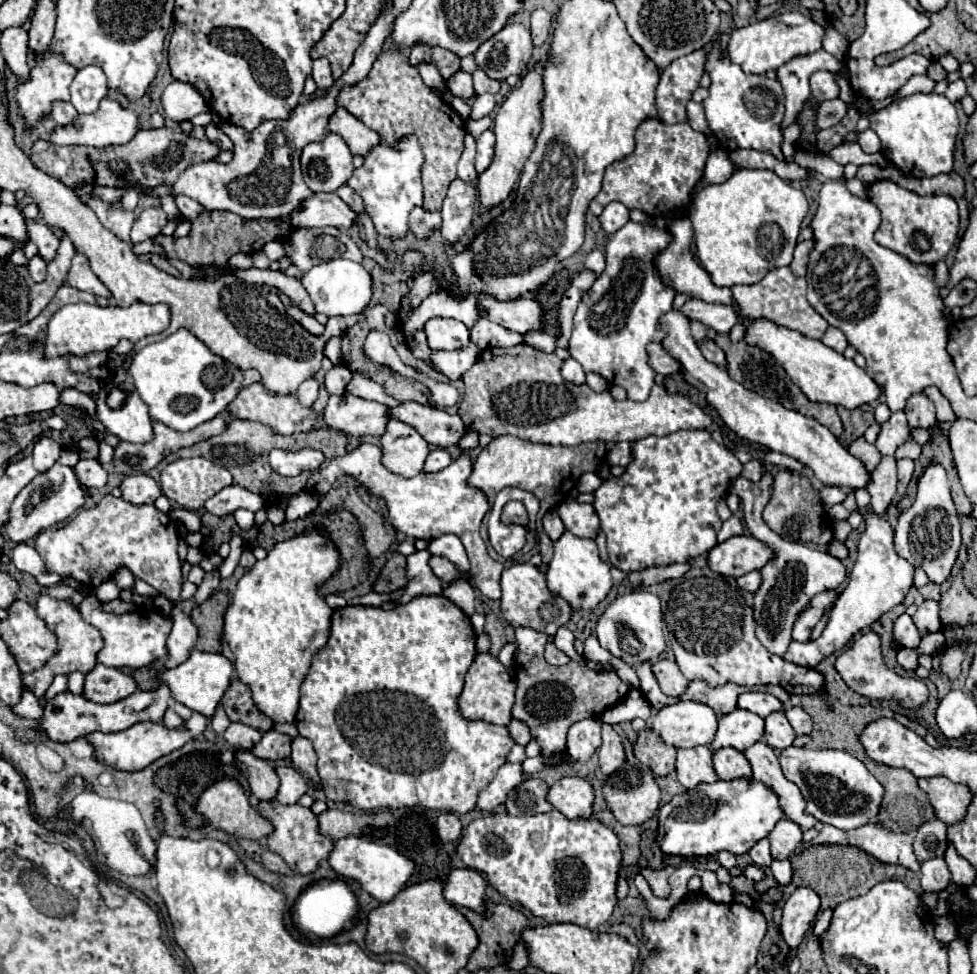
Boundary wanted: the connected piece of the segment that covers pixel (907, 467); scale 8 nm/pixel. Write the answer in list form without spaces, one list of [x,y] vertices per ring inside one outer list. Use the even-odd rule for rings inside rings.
[[[904,458],[904,460],[898,460],[898,494],[896,494],[896,498],[892,500],[890,508],[900,506],[902,498],[904,498],[904,494],[906,494],[906,488],[908,488],[908,484],[910,484],[912,472],[914,472],[914,460],[906,460],[906,458]]]

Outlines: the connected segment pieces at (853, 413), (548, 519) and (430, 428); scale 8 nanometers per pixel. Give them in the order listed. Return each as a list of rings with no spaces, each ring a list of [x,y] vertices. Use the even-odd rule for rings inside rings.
[[[838,406],[838,414],[840,414],[842,424],[844,424],[844,432],[842,432],[842,436],[838,440],[840,440],[840,444],[844,448],[850,446],[856,438],[860,438],[864,434],[864,430],[874,422],[874,414],[864,412],[860,408],[846,410],[844,406]]]
[[[556,510],[546,512],[546,516],[542,518],[542,524],[544,524],[544,530],[546,530],[546,534],[550,536],[552,542],[556,542],[562,536],[562,532],[564,532],[564,524],[562,524],[562,520],[560,520]]]
[[[404,402],[394,410],[394,418],[410,424],[432,446],[448,448],[458,444],[466,434],[464,422],[458,414],[448,414],[436,406],[424,406],[418,402]]]

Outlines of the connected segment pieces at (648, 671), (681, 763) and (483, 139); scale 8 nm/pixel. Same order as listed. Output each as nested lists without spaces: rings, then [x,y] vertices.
[[[642,662],[638,668],[636,668],[636,674],[640,678],[640,692],[646,696],[646,700],[652,704],[652,708],[660,710],[664,706],[670,706],[670,704],[676,704],[678,700],[676,698],[670,698],[666,694],[662,694],[660,686],[658,686],[658,680],[652,672],[652,664],[650,662]]]
[[[710,746],[678,748],[676,756],[676,774],[678,782],[690,790],[704,782],[716,782],[718,776],[712,768],[712,750]]]
[[[486,130],[478,140],[476,140],[476,172],[484,172],[494,158],[494,132]]]

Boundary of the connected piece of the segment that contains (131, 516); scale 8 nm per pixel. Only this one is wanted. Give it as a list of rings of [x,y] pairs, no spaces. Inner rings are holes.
[[[108,494],[94,508],[82,508],[66,526],[42,530],[34,548],[46,562],[48,570],[60,576],[72,576],[84,586],[96,588],[120,566],[126,566],[134,578],[140,578],[160,590],[160,594],[172,602],[172,632],[166,642],[166,668],[172,670],[186,662],[198,640],[198,628],[194,626],[190,614],[186,614],[182,608],[182,560],[178,556],[178,528],[168,514],[156,510],[152,504],[134,506],[124,498],[114,498]]]

